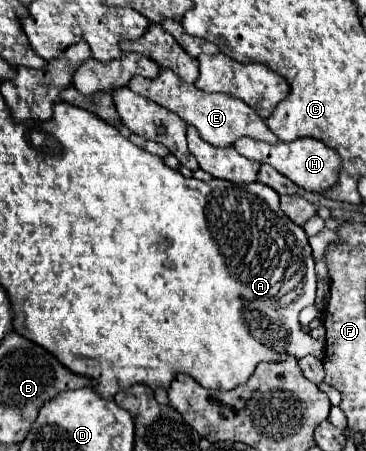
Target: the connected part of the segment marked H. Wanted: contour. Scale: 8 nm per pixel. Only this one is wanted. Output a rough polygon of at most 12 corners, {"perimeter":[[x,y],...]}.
{"perimeter":[[238,138],[238,154],[270,164],[294,184],[322,192],[340,160],[314,138],[266,144]]}

